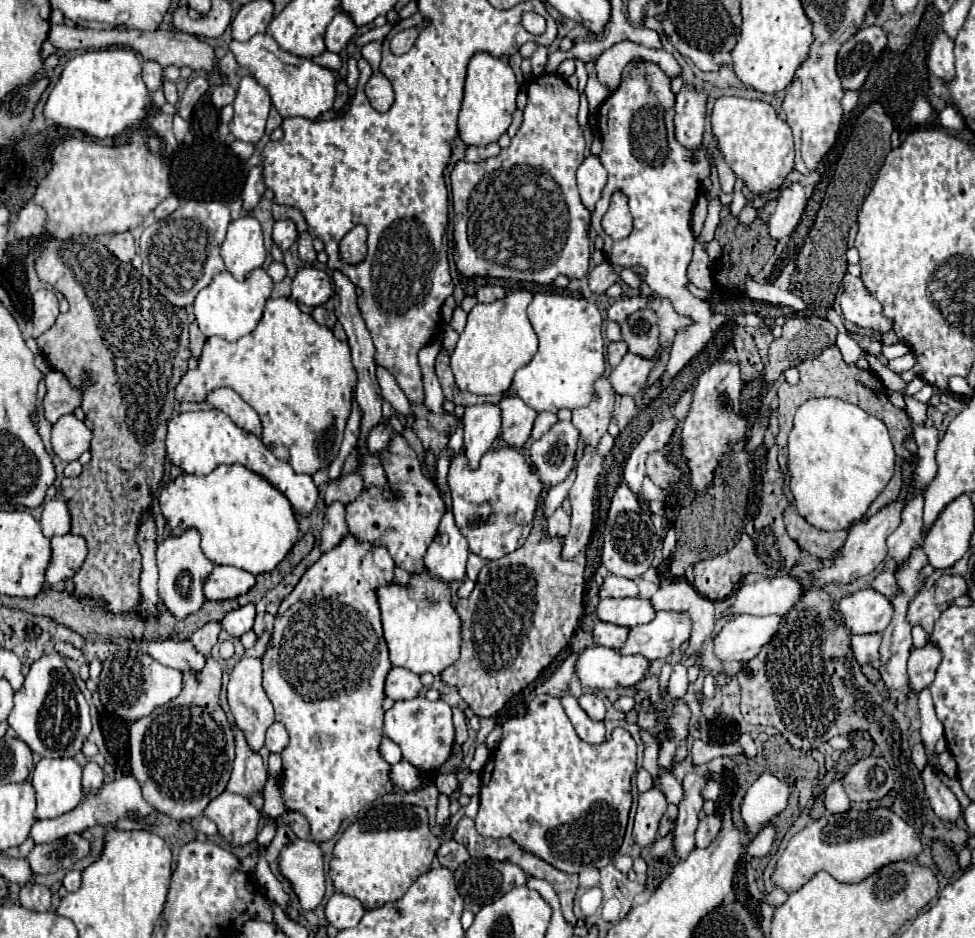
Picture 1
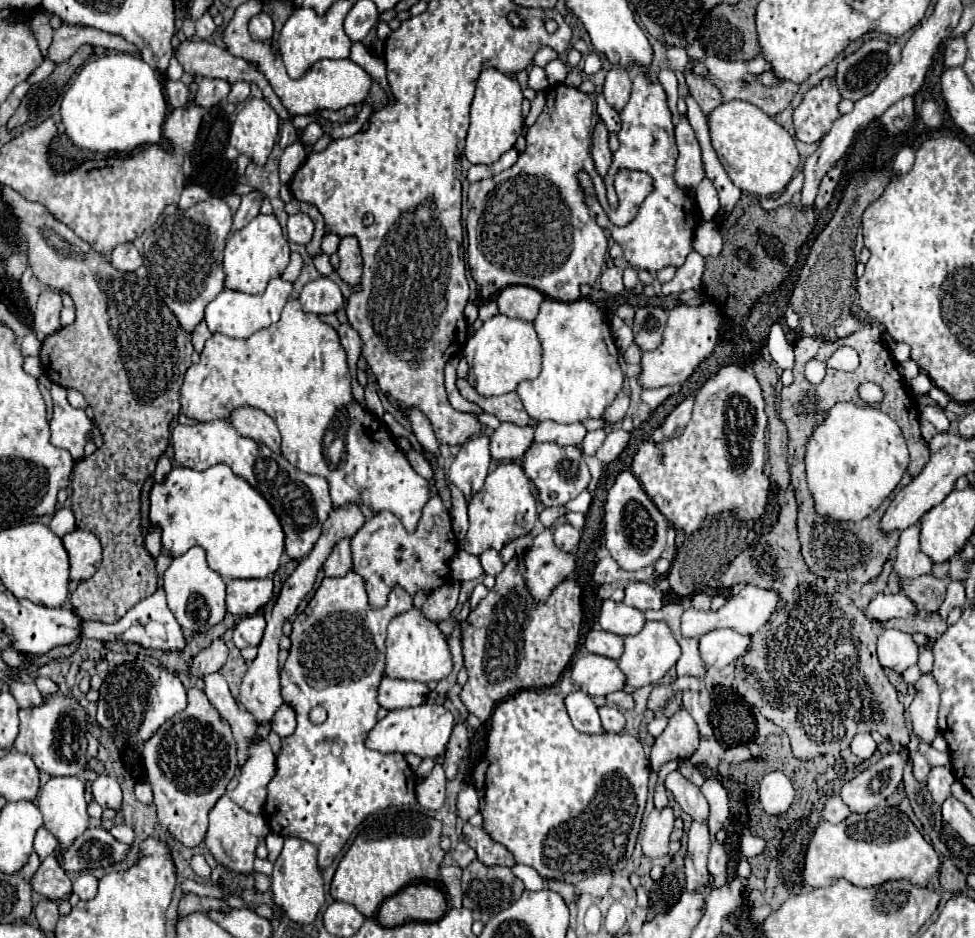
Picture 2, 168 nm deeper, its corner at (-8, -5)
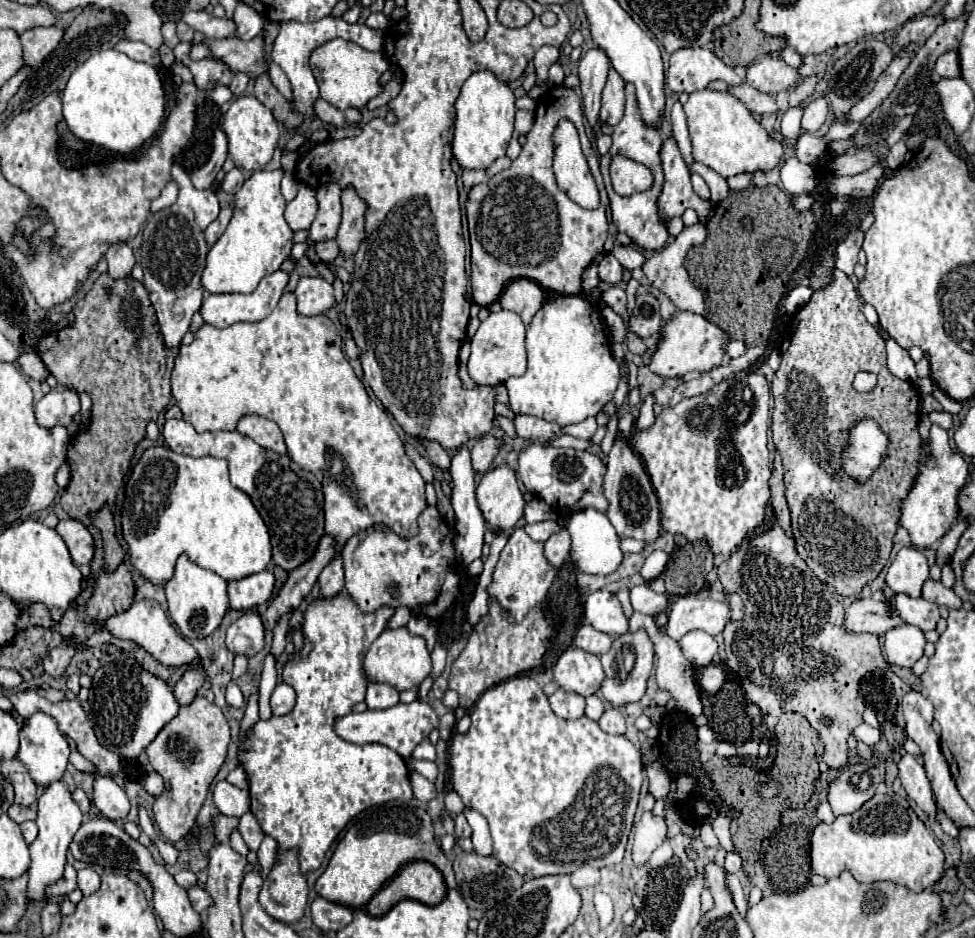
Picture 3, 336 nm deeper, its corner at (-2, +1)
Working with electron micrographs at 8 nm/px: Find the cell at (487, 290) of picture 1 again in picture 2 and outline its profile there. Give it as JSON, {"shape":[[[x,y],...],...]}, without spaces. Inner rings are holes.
{"shape":[[[508,286],[496,294],[496,304],[500,314],[508,318],[520,318],[526,322],[534,322],[540,304],[544,302],[544,294],[530,286]]]}

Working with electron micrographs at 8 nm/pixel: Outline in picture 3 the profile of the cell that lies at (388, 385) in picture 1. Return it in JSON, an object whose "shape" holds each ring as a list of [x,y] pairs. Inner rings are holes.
{"shape":[[[422,438],[422,446],[426,448],[426,456],[428,456],[440,470],[448,470],[448,468],[450,468],[450,456],[448,456],[448,452],[446,452],[438,442]]]}

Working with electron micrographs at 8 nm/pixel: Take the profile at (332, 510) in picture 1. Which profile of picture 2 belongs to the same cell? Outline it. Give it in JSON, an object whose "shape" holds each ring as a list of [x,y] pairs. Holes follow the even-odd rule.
{"shape":[[[342,540],[338,548],[328,556],[324,564],[324,574],[330,578],[340,578],[352,570],[352,556],[350,556],[350,540]]]}

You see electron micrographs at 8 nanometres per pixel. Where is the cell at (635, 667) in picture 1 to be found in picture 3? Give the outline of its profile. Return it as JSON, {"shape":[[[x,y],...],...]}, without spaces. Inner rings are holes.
{"shape":[[[570,646],[554,666],[554,682],[564,690],[574,690],[582,696],[598,692],[604,682],[600,656]]]}

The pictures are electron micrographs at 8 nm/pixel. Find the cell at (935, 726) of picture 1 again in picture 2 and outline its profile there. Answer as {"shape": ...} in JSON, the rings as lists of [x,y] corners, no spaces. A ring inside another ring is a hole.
{"shape":[[[950,766],[932,768],[928,776],[928,790],[934,794],[934,802],[942,804],[950,796],[950,786],[954,782],[954,774]]]}

